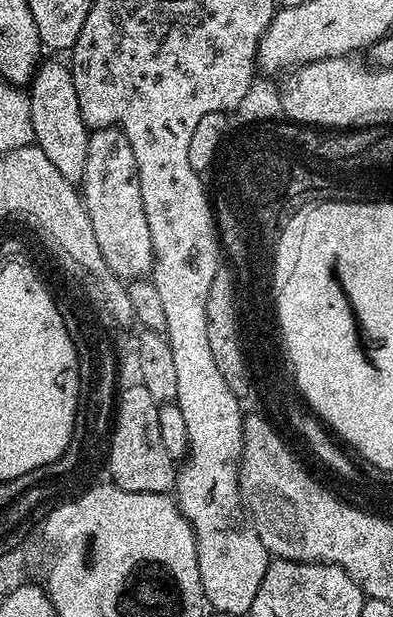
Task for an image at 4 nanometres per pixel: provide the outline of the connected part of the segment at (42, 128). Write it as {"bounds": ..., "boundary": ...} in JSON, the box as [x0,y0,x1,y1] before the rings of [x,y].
{"bounds":[27,60,91,183],"boundary":[[[44,60],[31,80],[27,102],[33,123],[34,144],[45,151],[49,163],[72,183],[82,182],[85,175],[85,159],[89,155],[91,133],[85,119],[81,119],[81,103],[77,103],[77,87],[73,87],[73,75],[66,64]]]}

